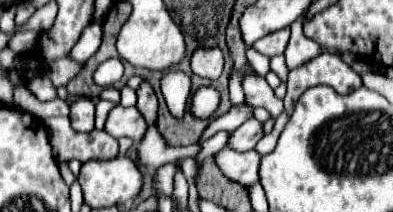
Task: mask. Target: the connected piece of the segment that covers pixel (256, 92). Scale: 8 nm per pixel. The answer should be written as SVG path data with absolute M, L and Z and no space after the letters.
M250 75L250 77L244 79L242 87L244 87L244 93L246 93L246 101L252 107L264 107L272 117L278 117L282 113L282 109L284 109L282 99L276 101L274 89L266 83L264 77Z

